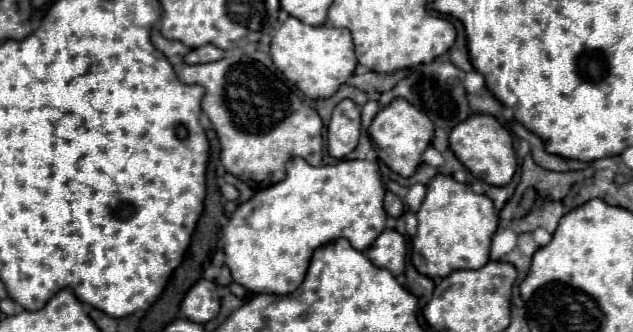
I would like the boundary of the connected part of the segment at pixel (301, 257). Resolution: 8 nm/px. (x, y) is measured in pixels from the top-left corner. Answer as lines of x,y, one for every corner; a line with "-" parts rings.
303,158
287,162
287,178
239,204
223,228
223,250
233,280
257,294
291,294
307,272
311,254
337,238
347,238
355,250
367,250
385,230
385,188
379,164
341,160
331,166
311,166

